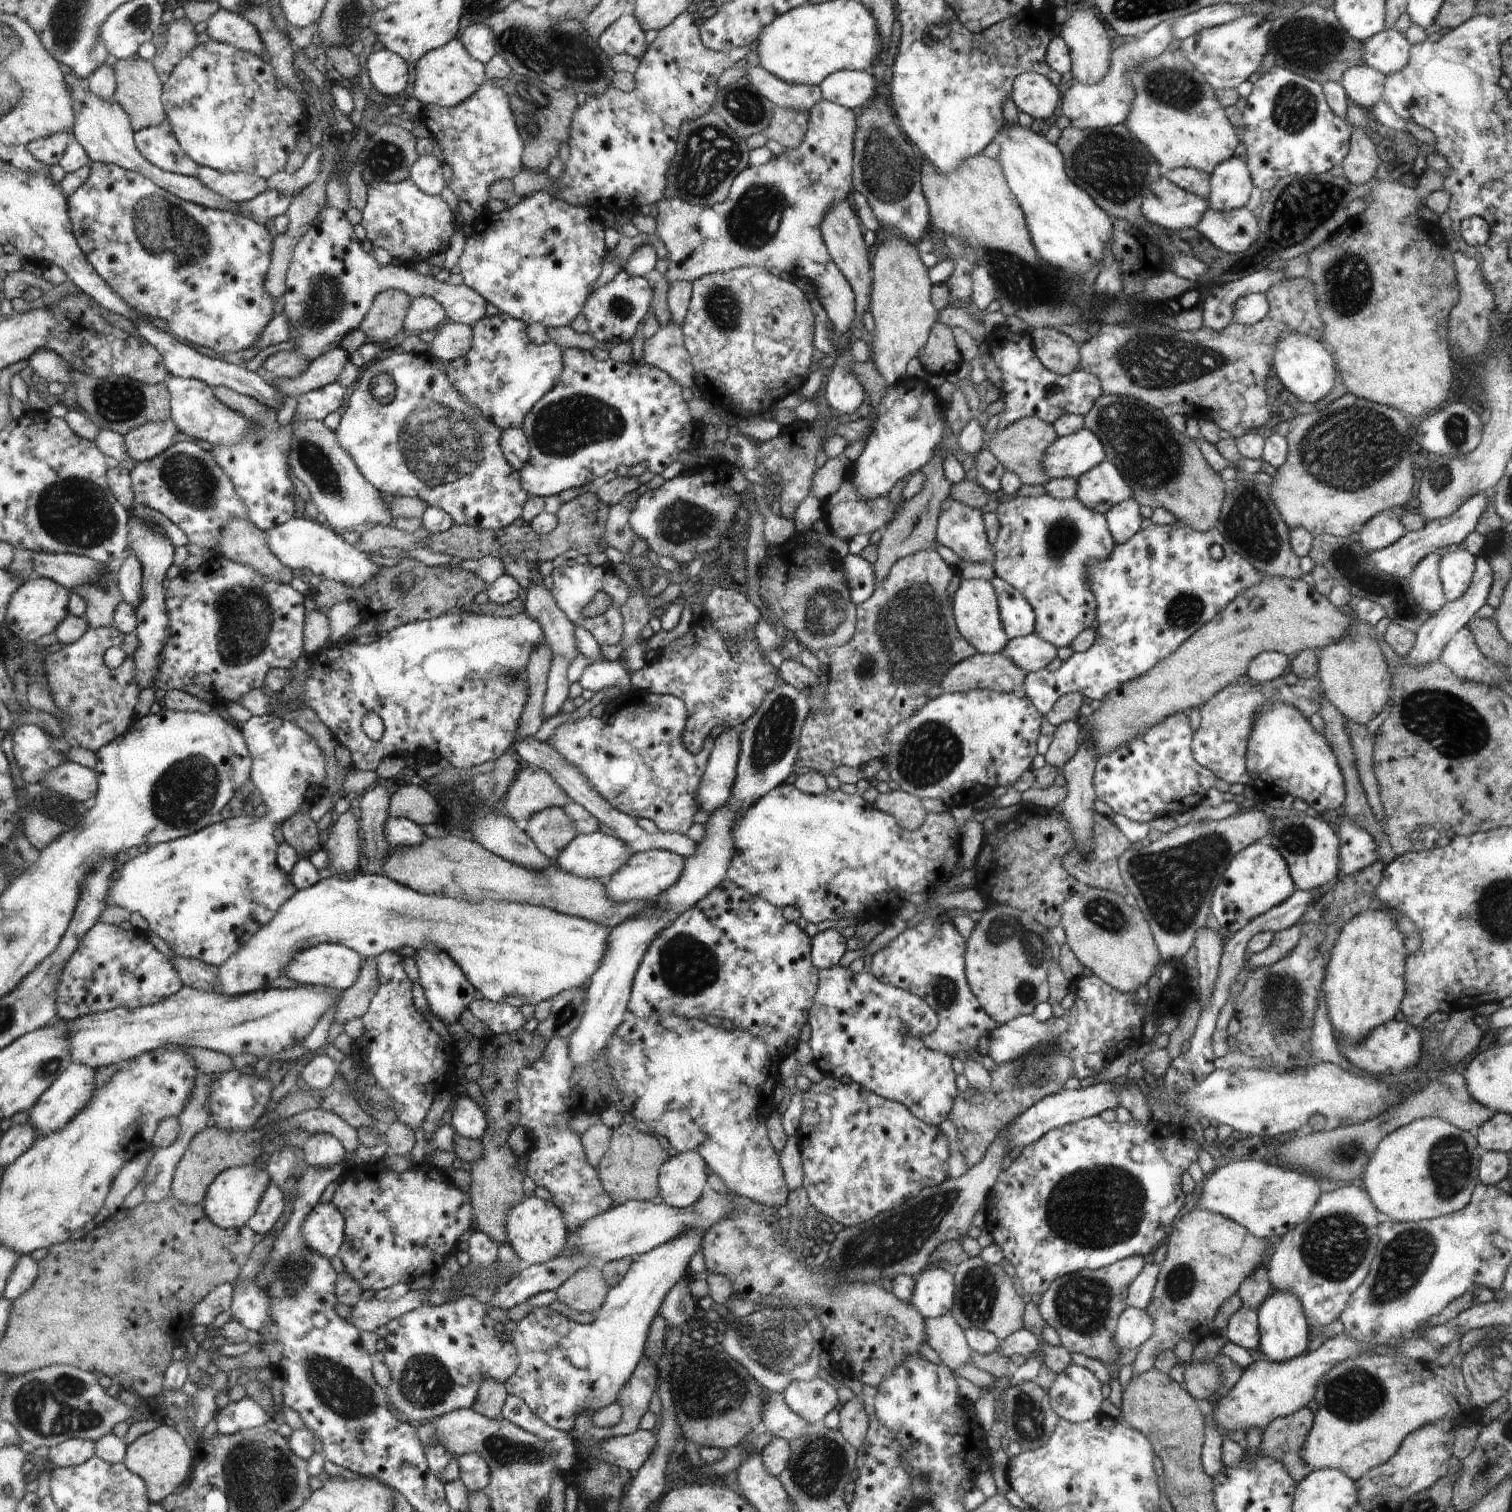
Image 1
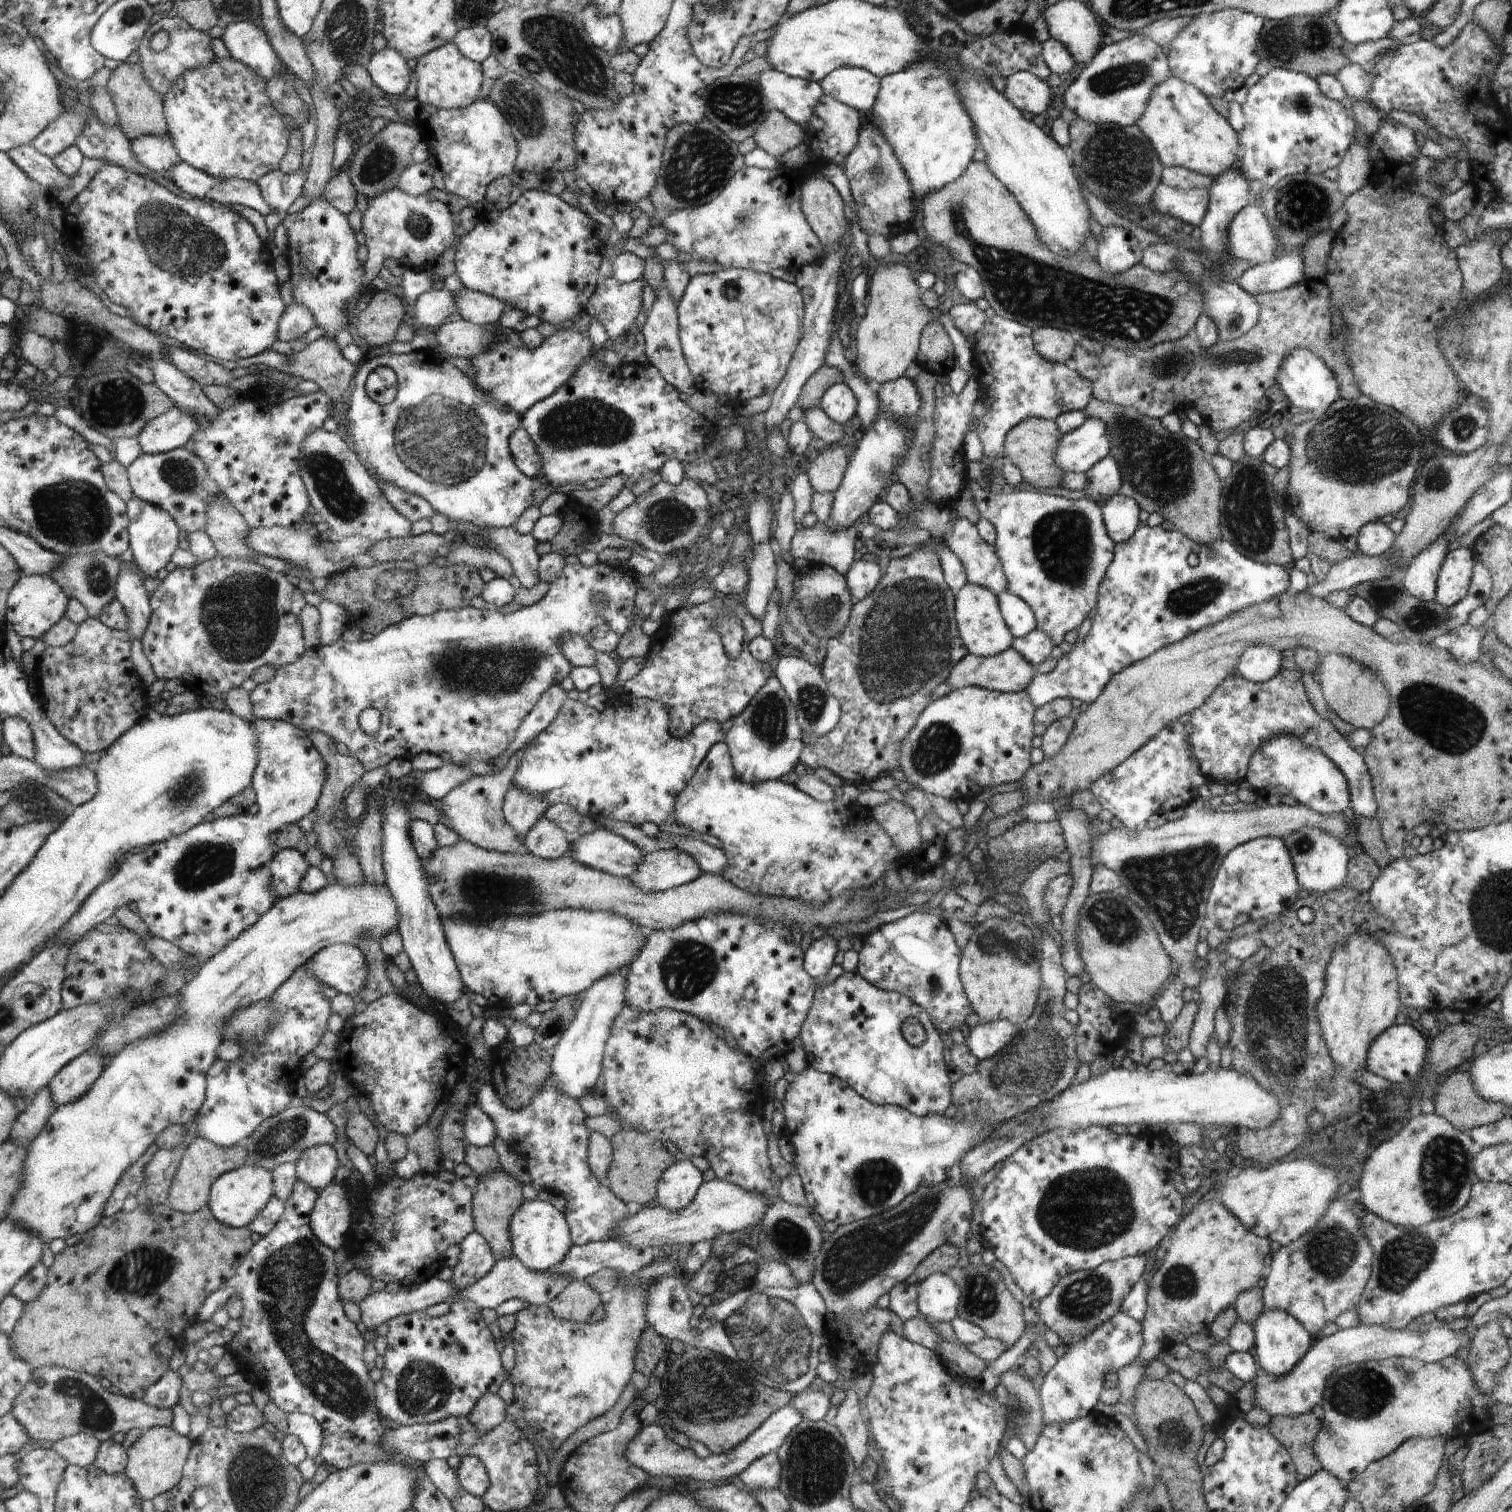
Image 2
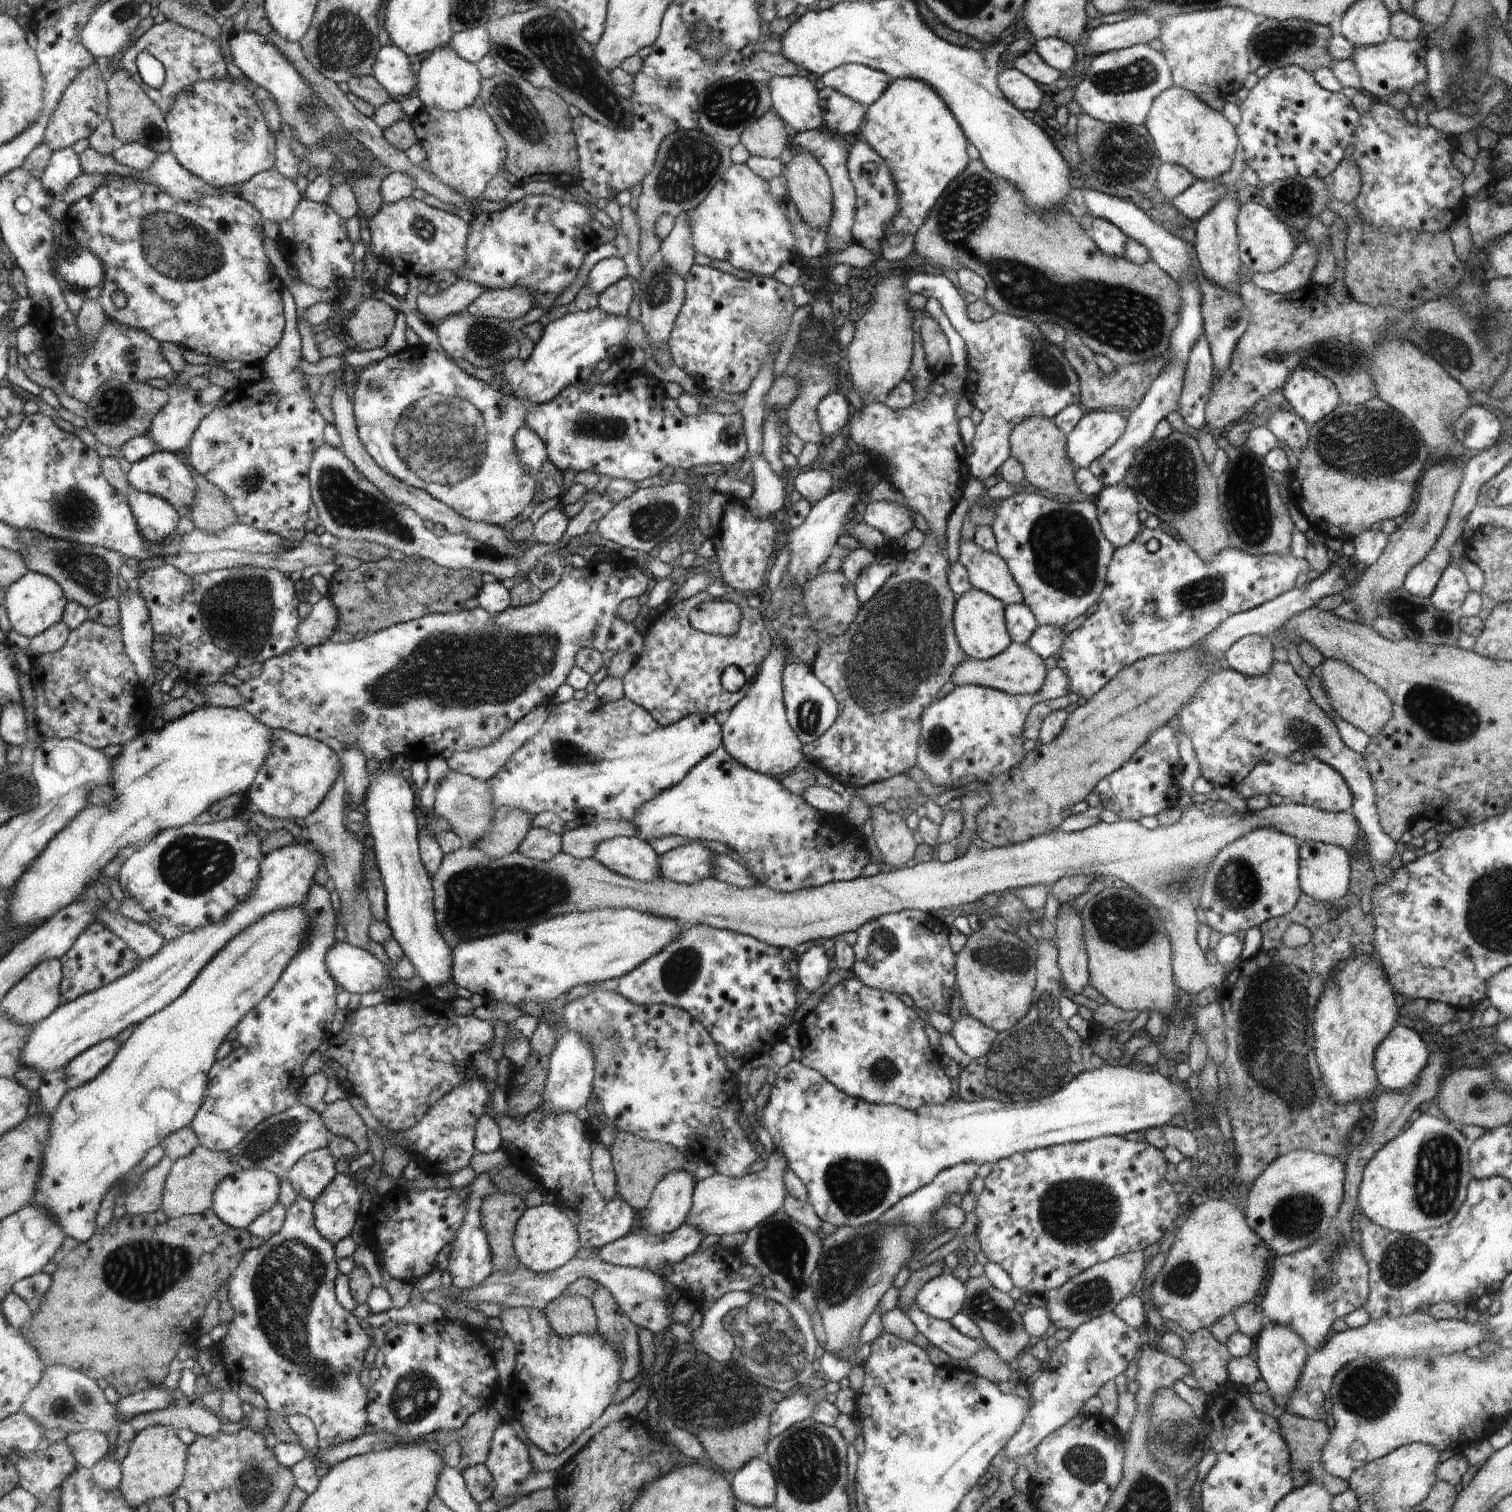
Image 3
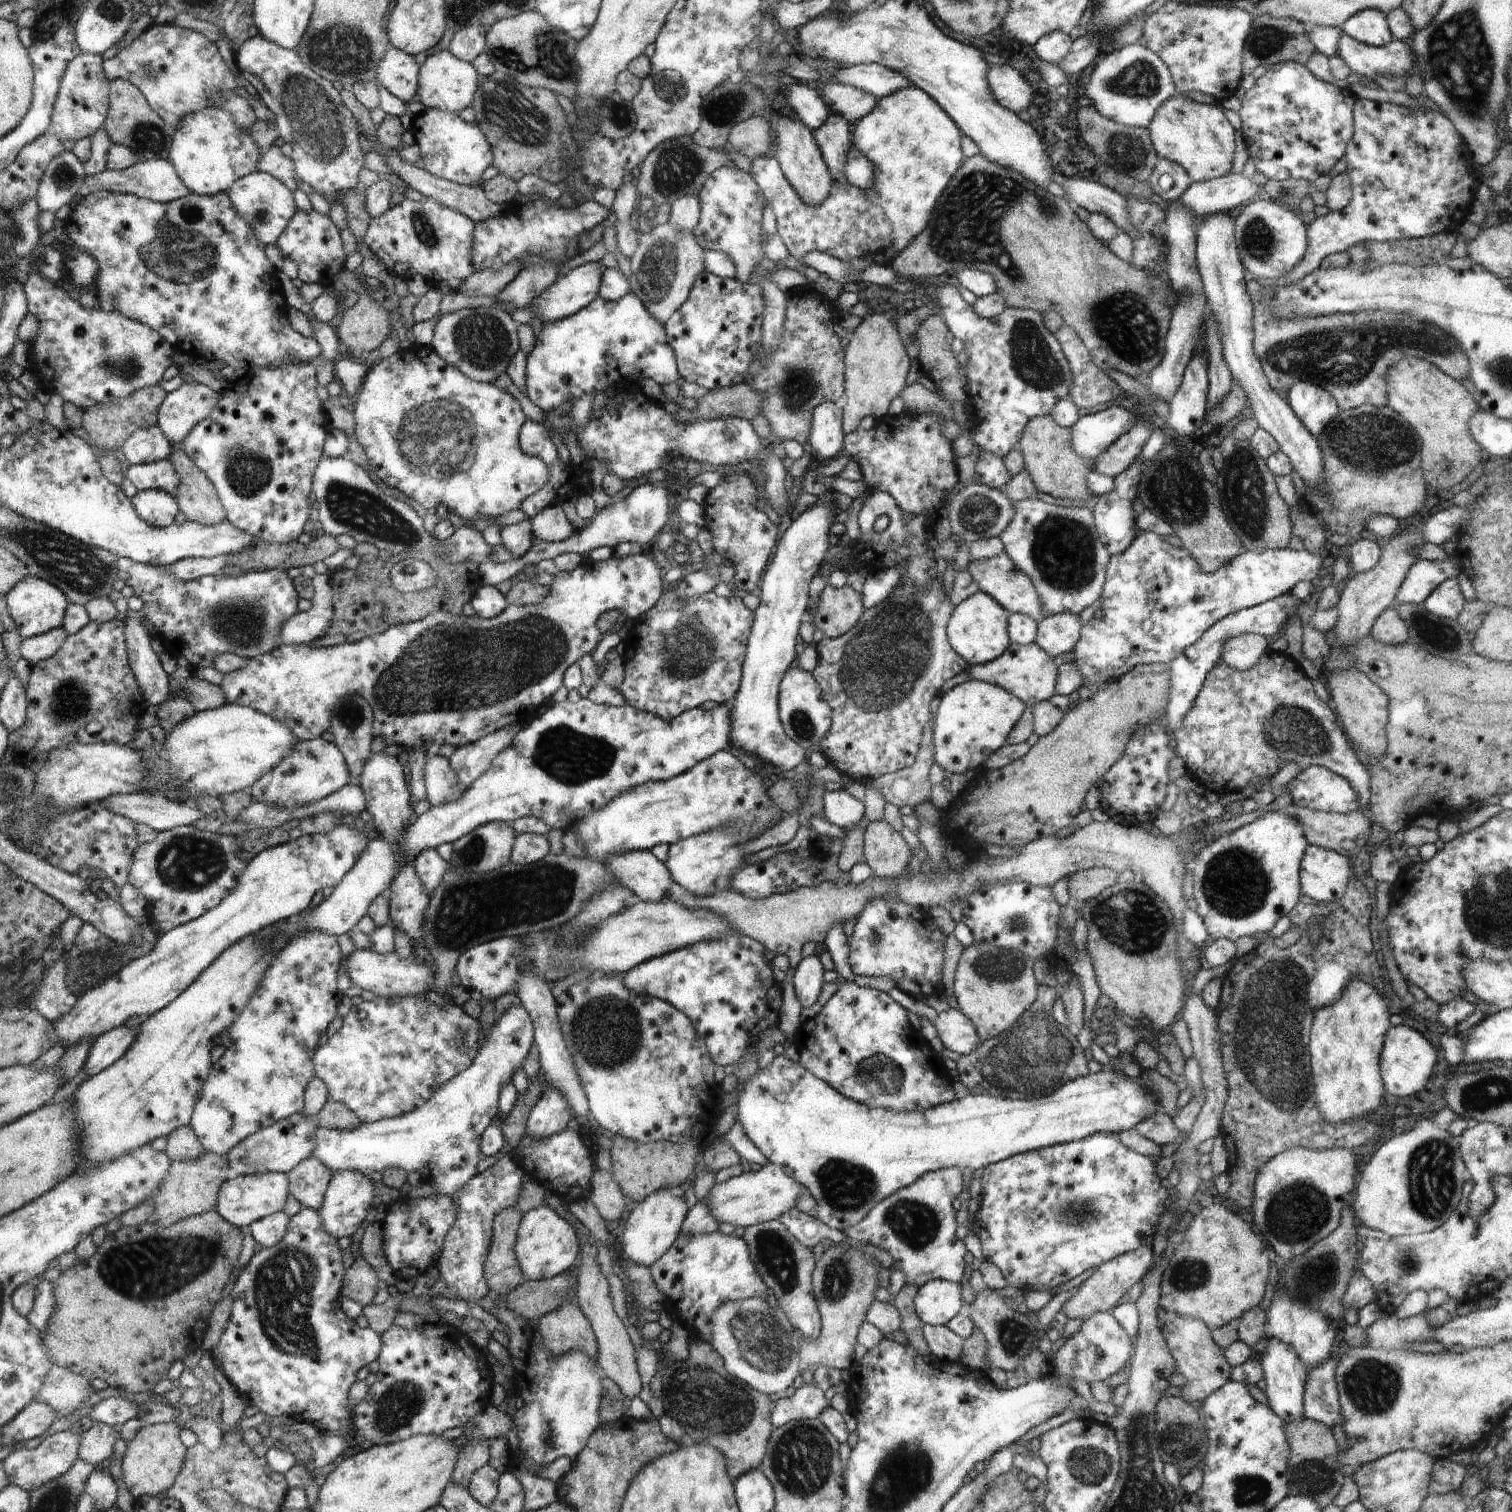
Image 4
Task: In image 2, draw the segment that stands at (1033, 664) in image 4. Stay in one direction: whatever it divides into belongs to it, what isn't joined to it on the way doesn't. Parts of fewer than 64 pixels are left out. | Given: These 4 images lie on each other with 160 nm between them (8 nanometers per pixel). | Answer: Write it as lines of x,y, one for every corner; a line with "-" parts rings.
1010,647
1002,654
992,655
990,657
967,653
962,660
959,660
959,663
951,672
951,678
948,679
948,686
950,686
951,690
977,686
1001,693
1017,693
1025,691
1026,687
1032,683
1032,680
1035,680
1037,675
1036,667
1032,666
1018,650
1014,647

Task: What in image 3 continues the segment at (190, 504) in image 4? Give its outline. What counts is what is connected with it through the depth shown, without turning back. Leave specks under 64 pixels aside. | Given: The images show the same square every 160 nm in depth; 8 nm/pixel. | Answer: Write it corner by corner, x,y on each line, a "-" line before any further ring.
193,468
193,473
198,481
192,516
196,528
200,527
209,533
220,533
236,524
237,514
227,493
196,468

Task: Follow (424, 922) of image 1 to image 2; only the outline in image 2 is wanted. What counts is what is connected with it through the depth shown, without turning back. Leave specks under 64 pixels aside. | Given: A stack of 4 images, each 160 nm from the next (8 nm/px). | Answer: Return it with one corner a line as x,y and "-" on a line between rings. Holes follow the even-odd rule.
364,882
358,886
355,884
342,885
341,883
332,884
327,886
318,893
306,893
299,890
295,895
282,897
276,900
275,907
271,909
259,919
251,928
248,928
236,940
228,944
228,947
220,952
213,960
210,960
204,967
200,968
197,978
188,983
182,991
185,996
183,1002
183,1012
180,1013
179,1018
168,1028
160,1033
149,1037
147,1040
141,1041
141,1044
129,1047
124,1053
116,1055
112,1058
107,1071
99,1079
99,1083
91,1092
84,1096
84,1099
76,1103
65,1105
61,1107
50,1118
44,1131
38,1135
38,1139
29,1147
29,1156
27,1157
26,1167
26,1183
23,1184
22,1191
15,1197
14,1203
11,1205
11,1211
8,1218
15,1221
18,1225
23,1225
24,1229
34,1232
37,1236
42,1238
45,1242
54,1242
58,1238
67,1239
76,1234
90,1233
94,1228
99,1227
105,1218
105,1211
108,1202
114,1195
118,1184
122,1181
124,1174
148,1152
148,1150
156,1143
159,1136
165,1131
176,1125
188,1126
194,1119
202,1112
204,1104
207,1103
208,1093
208,1072
211,1072
212,1066
216,1061
219,1061
218,1051
219,1047
225,1041
225,1028
228,1020
234,1015
235,1012
243,1010
244,1008
254,1006
262,1000
268,1001
275,995
275,992
296,972
299,967
307,965
320,951
327,946
335,943
343,943
348,945
360,945
368,939
380,941
382,936
388,935
391,931
397,931
401,915
399,912
398,904
394,898
391,897
389,889
385,885
374,887
373,885
-
559,908
558,910
542,911
535,915
508,915
494,919
489,923
472,923
472,921
468,920
458,920
458,916
452,919
442,919
442,922
444,924
447,943
454,954
455,960
458,962
459,973
463,979
463,983
467,985
468,990
486,997
488,1004
494,1006
496,1010
498,1008
510,1008
511,1006
516,1006
516,1004
530,1004
530,1006
534,1007
540,1002
554,1002
568,995
574,996
580,994
580,992
592,987
603,976
610,975
611,972
618,971
622,967
628,967
629,963
634,962
638,954
640,954
640,950
644,948
646,938
649,935
649,931
646,931
622,915
608,911
589,911
586,909

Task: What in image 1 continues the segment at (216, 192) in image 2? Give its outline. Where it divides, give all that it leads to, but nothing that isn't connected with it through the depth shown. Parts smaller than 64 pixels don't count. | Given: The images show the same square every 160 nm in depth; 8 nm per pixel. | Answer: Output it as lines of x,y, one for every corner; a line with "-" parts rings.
200,167
197,176
219,195
237,203
246,203
262,194
267,188
267,179
245,172
224,172
212,167

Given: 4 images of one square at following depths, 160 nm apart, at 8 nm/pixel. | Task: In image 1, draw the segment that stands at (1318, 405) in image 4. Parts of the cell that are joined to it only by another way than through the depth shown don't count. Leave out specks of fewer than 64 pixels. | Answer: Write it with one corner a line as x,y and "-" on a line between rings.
1287,332
1276,341
1273,352
1273,370
1280,382
1300,400
1318,402
1324,398
1334,384
1337,370
1334,369
1335,358
1313,336
1299,332

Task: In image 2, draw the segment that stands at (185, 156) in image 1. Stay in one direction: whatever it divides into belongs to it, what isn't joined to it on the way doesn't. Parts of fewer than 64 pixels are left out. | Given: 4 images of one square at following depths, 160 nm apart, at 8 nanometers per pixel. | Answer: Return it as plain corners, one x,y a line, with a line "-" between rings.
170,134
143,136
133,141
133,148
139,159
153,171
170,171
184,161

